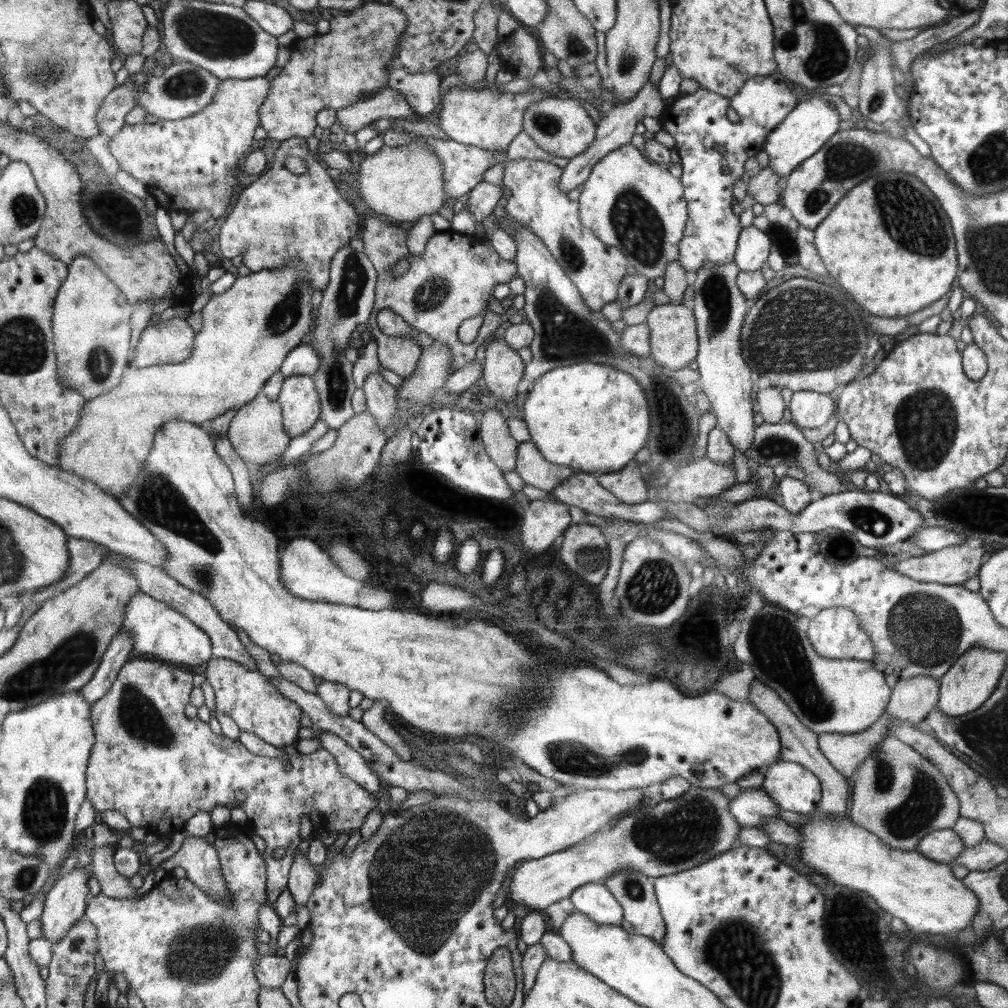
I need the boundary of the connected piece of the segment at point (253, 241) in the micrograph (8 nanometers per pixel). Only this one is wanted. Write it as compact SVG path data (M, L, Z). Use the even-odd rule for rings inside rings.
M300 137L284 139L272 158L274 162L272 162L270 169L266 170L266 174L258 176L258 180L254 180L245 188L238 196L236 205L228 211L218 238L219 254L224 261L229 261L235 256L242 256L243 265L247 266L251 272L278 270L278 268L285 268L290 260L302 260L302 263L308 267L306 272L310 276L310 286L314 290L324 292L330 280L332 257L340 248L349 246L350 240L357 236L356 234L360 230L359 207L346 200L339 184L335 183L327 170L312 156L306 139ZM288 156L302 158L308 166L306 172L299 176L289 172L284 164L284 160Z

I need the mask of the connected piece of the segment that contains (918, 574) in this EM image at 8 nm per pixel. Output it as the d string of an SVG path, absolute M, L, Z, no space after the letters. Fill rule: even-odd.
M964 543L919 557L909 556L898 561L893 569L918 582L959 585L978 575L985 559L986 548L971 548Z

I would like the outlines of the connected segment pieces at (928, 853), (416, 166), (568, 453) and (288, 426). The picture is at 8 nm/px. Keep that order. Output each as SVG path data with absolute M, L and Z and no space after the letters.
M942 829L926 833L918 841L917 852L929 860L950 865L964 848L966 846L954 830Z
M412 142L400 148L380 147L378 151L371 155L365 155L358 168L358 193L362 198L361 209L369 210L378 214L378 217L390 218L396 222L415 222L422 215L438 213L444 200L447 198L442 183L442 164L436 158L434 150L430 150L422 142Z
M592 362L554 368L538 377L526 398L523 419L531 442L546 460L596 475L622 470L650 436L650 410L640 384L628 372Z
M310 376L286 377L276 402L281 407L283 430L290 439L306 434L320 418L321 403Z

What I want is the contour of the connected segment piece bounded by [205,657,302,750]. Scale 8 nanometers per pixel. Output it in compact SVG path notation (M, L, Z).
M212 657L207 663L205 677L214 689L216 710L230 716L241 731L252 732L276 748L292 750L294 743L300 739L300 707L278 692L258 671L243 668L240 662Z

